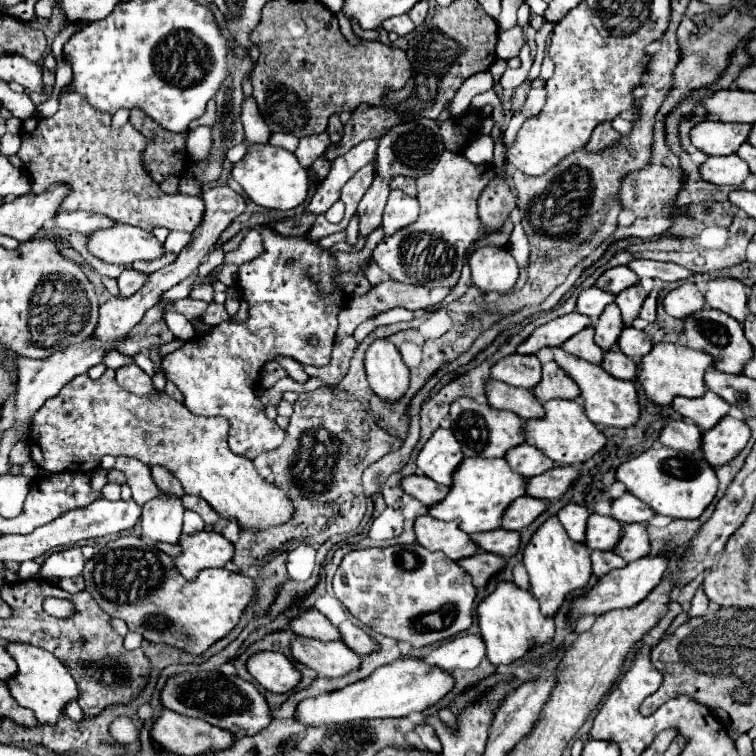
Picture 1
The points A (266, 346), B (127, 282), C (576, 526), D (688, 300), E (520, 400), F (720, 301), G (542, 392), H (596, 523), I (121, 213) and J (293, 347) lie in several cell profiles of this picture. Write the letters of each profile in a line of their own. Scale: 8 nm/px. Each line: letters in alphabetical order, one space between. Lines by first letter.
A J
B
C
D
E
F
G
H
I

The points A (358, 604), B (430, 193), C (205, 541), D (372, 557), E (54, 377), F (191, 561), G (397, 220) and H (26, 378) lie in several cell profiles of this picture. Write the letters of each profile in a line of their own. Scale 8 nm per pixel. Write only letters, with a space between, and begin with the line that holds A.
A D
B
C F
E H
G

